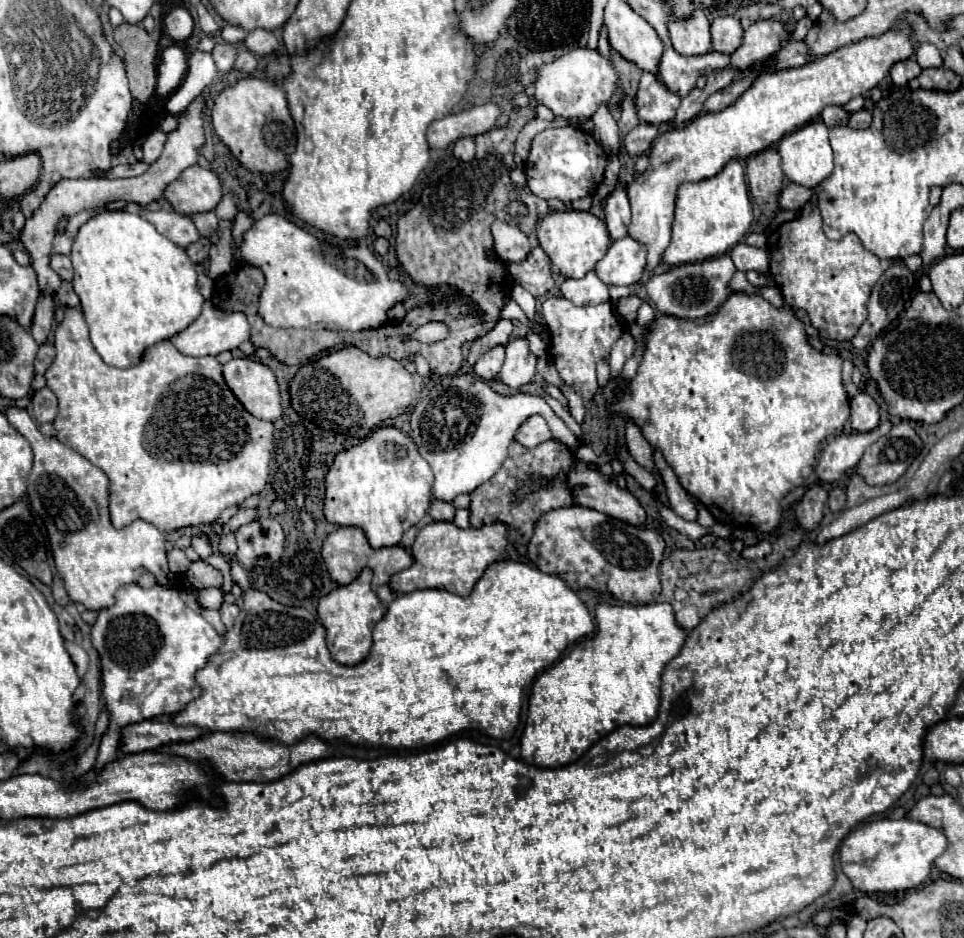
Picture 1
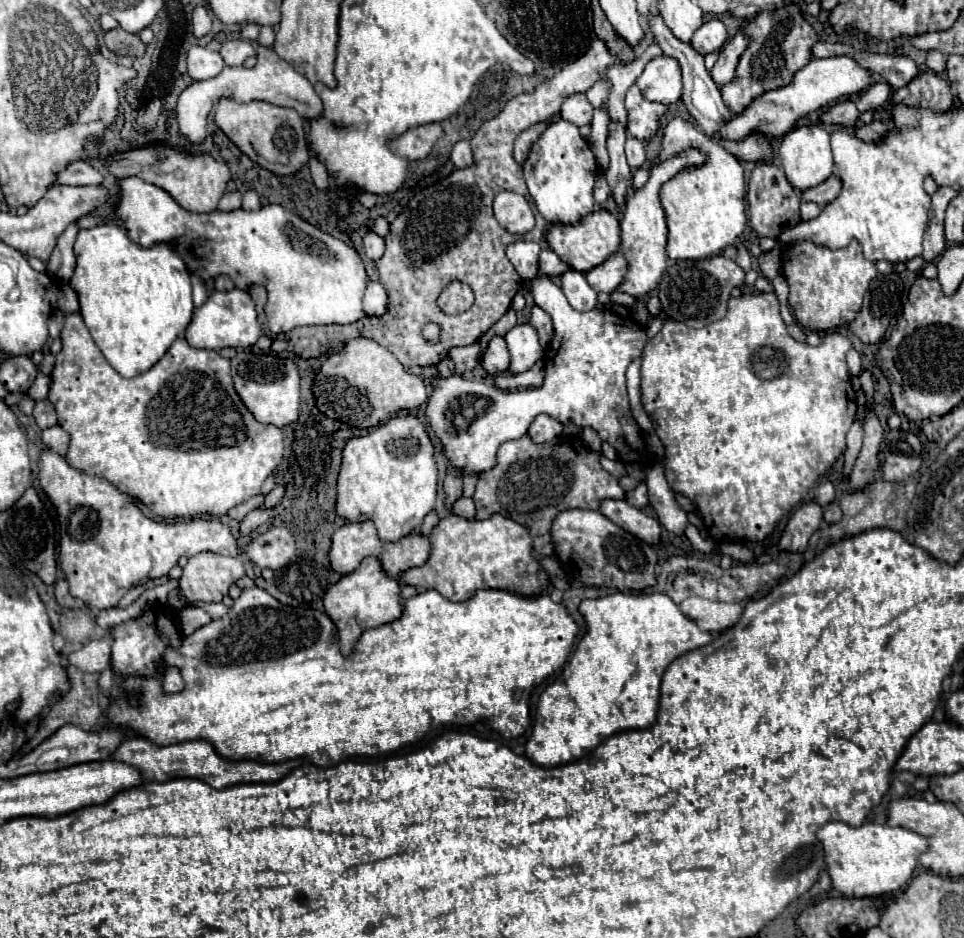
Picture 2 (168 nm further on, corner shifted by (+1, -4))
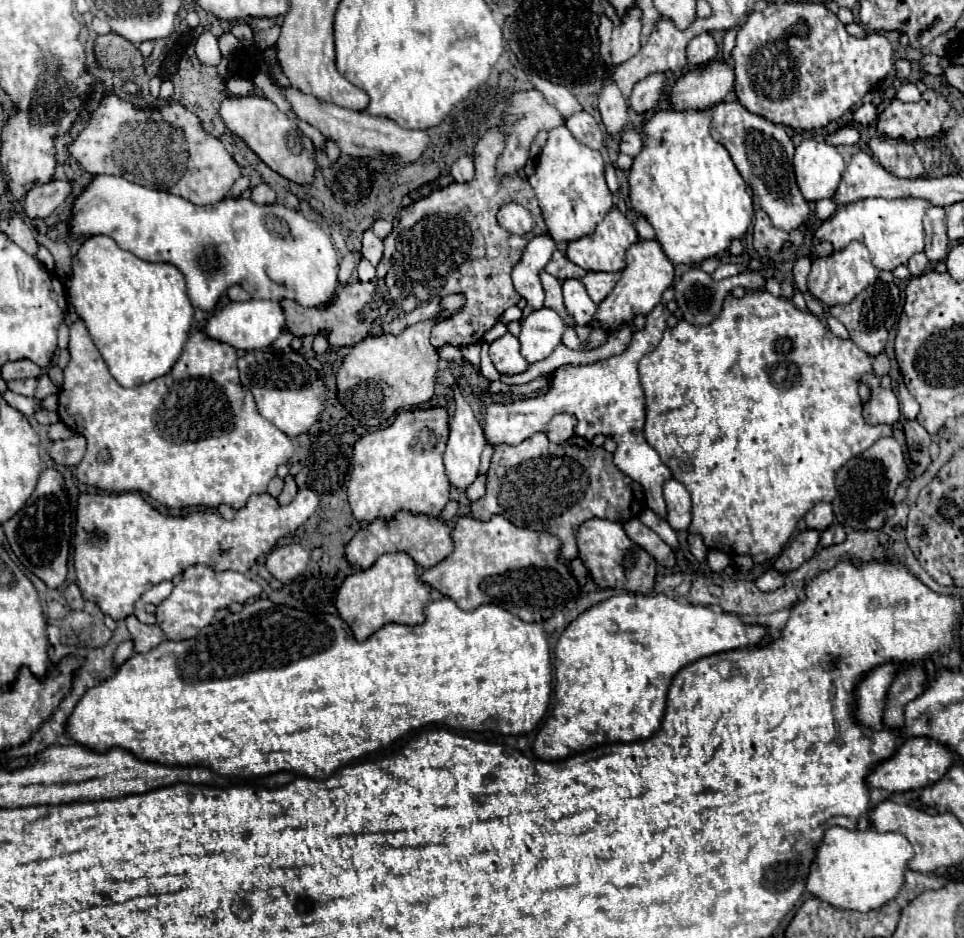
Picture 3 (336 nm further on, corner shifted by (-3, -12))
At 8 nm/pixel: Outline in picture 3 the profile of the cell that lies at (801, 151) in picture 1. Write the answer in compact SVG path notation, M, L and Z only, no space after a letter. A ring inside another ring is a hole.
M814 138L796 146L792 166L800 192L808 202L830 198L846 168L844 158L834 146Z

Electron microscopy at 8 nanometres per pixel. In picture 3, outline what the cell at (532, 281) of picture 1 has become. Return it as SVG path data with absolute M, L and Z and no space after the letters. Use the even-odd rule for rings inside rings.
M554 252L552 254L552 258L550 258L550 262L546 264L546 270L548 270L548 274L552 274L552 276L556 276L558 280L568 280L568 278L584 278L586 276L586 272L580 268L580 266L576 266L576 264L572 264L562 252Z

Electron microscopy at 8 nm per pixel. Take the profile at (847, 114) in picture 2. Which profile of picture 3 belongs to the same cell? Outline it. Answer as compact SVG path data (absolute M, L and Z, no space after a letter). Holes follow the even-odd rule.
M862 104L862 106L858 106L858 108L854 110L854 114L852 114L852 120L858 122L858 124L862 124L862 126L874 124L876 118L878 118L878 110L876 110L874 104Z

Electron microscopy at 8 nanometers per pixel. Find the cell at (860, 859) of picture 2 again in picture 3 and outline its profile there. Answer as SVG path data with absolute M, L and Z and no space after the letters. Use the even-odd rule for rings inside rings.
M830 828L824 834L822 844L816 850L816 860L810 868L810 876L806 880L806 888L816 898L838 906L846 910L858 910L858 912L870 912L874 908L884 906L892 898L896 898L904 886L904 874L908 870L908 862L912 860L912 844L898 832L876 832L876 830L846 830L846 828Z

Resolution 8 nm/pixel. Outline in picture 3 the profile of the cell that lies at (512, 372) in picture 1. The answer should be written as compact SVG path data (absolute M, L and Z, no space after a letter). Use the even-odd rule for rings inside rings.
M534 310L522 322L522 332L518 336L520 354L528 364L544 360L562 342L560 338L564 330L566 326L562 324L560 316L554 310Z

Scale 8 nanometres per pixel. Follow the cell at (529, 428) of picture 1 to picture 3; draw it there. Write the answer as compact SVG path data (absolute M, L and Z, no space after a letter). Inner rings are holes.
M556 414L548 426L544 428L544 434L548 436L550 442L556 442L556 444L562 444L566 442L570 436L574 436L574 424L576 420L570 416L570 414Z

